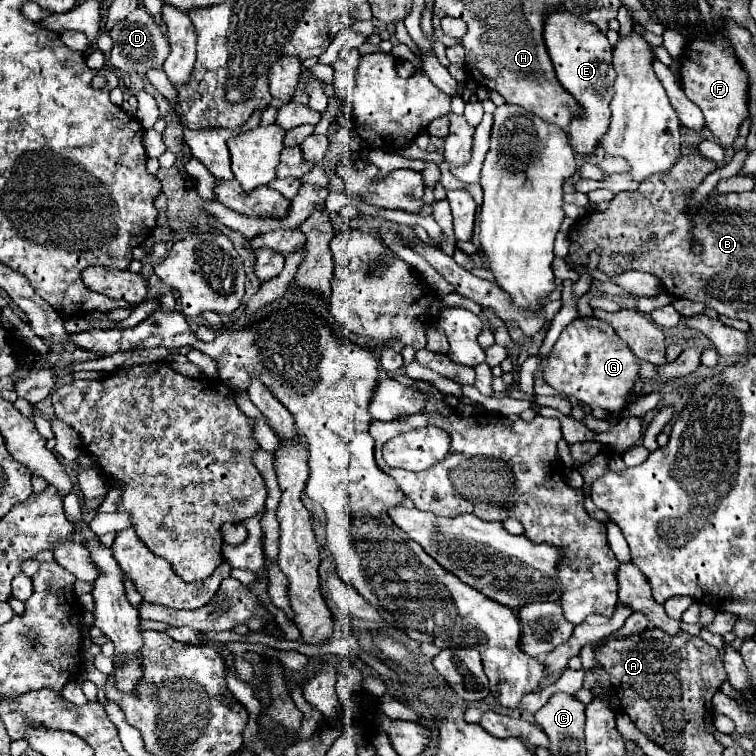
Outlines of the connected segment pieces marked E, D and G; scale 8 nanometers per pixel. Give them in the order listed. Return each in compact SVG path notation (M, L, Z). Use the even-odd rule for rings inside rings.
M558 6L550 10L544 18L544 44L552 58L558 82L578 100L584 114L570 126L572 148L580 154L592 154L602 134L606 134L610 124L610 98L614 96L612 84L616 72L612 68L612 46L608 38L598 30L598 26L586 18L570 14L566 8Z
M136 8L132 14L128 14L124 20L114 24L114 30L110 30L110 38L114 42L114 48L110 52L110 62L114 68L122 72L136 72L136 74L146 74L148 68L158 66L162 68L162 62L170 54L170 44L166 36L162 36L160 26L154 22L154 18L142 10Z
M576 318L556 340L550 352L548 368L544 370L544 380L560 394L574 396L590 408L602 408L610 416L620 416L628 404L628 394L638 378L638 372L638 356L618 338L610 324L604 324L598 318Z

